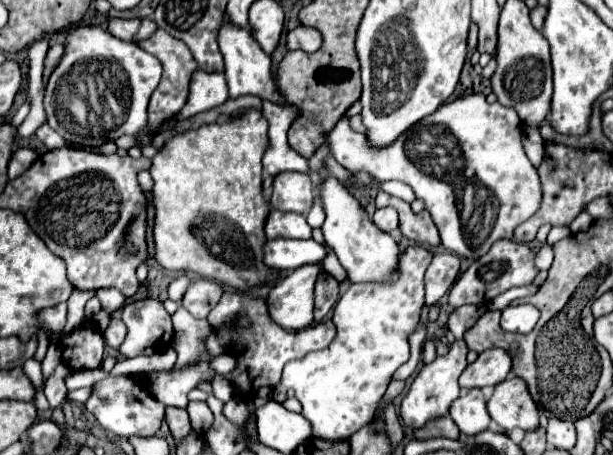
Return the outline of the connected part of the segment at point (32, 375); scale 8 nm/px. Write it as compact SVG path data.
M29 359L29 361L25 361L23 369L25 369L25 373L29 375L29 379L31 379L31 381L37 385L37 389L39 389L41 383L43 383L43 379L41 379L41 363L39 363L37 359Z

